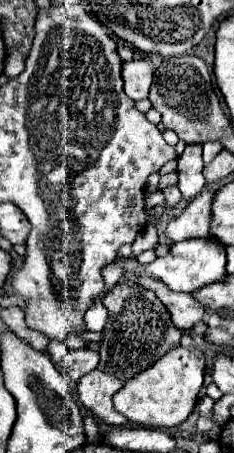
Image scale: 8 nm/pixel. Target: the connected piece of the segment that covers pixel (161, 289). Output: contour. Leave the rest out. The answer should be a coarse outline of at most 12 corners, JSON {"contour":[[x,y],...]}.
{"contour":[[140,276],[156,292],[176,328],[188,330],[204,316],[192,294],[174,292],[160,280]]}

